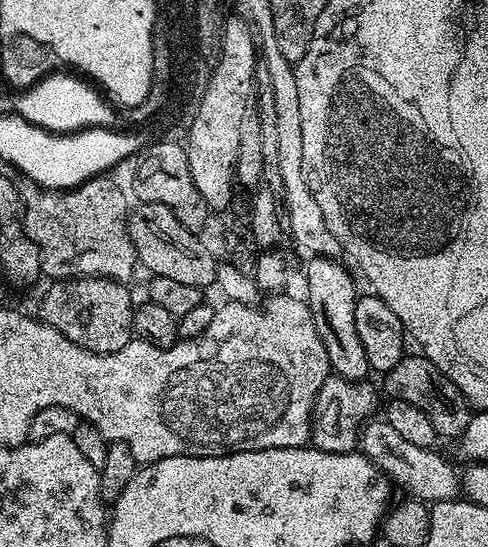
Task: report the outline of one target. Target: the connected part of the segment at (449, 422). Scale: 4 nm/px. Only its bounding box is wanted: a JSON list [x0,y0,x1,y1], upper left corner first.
[384,352,472,439]

